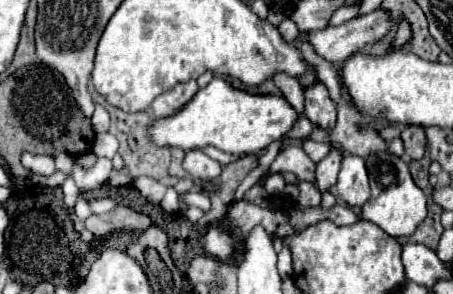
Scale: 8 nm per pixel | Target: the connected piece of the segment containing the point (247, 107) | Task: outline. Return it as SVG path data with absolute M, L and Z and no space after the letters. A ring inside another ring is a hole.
M216 76L206 88L198 90L182 110L166 118L156 118L148 126L148 136L156 148L180 148L186 152L216 146L230 154L258 154L270 146L270 142L284 136L296 118L296 110L282 96L248 94L232 88L224 78Z

